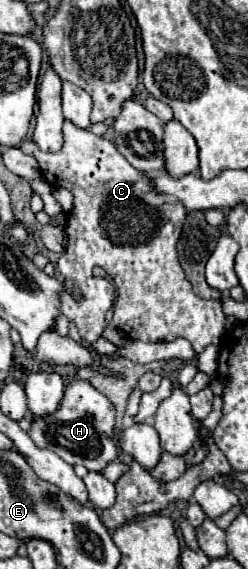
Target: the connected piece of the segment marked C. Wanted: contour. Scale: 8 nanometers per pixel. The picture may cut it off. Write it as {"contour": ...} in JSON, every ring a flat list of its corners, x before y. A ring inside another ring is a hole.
{"contour":[[64,121,64,147,58,153,44,153,36,147,36,143,30,143,28,139,20,145,20,149,26,155,32,155,42,171,42,177,59,187,66,187,74,193,74,209,68,213,68,225,66,225,66,237,68,245,64,253,60,255,56,267,64,280,71,278,80,291,82,299,74,299,68,289,60,293,60,309,62,313,72,319,78,325,80,337,88,343,94,343,102,337,102,331,106,327,106,311,114,303,114,317,110,321,112,327,122,331,128,339,140,339,140,341,172,341,176,337,184,337,192,343,196,353,202,353,210,343,220,343,224,335,224,311,220,301,212,299,200,299,190,281,184,275,184,269,178,261,176,243,182,233,182,225,186,219,184,205,172,197,172,195,160,195,152,191,150,179,142,175,138,169,134,169,122,153,116,149,116,145,108,139,102,139,94,135,90,129,78,129,72,121],[162,247,162,257,158,257],[154,257,158,257,158,265,154,265],[100,265,114,281,118,301,112,297,112,281,110,287,104,285,104,277,94,277,90,273,92,267],[164,315,164,317,162,317]]}

